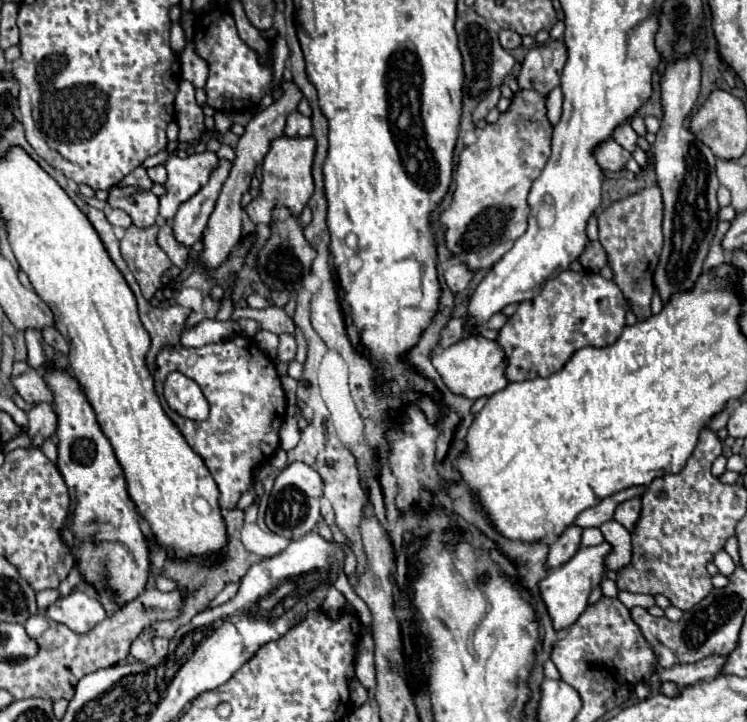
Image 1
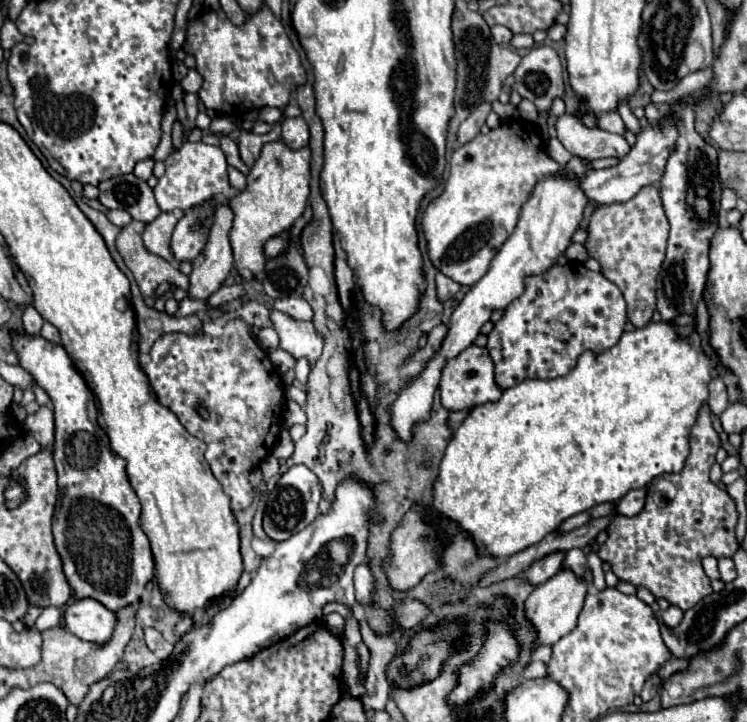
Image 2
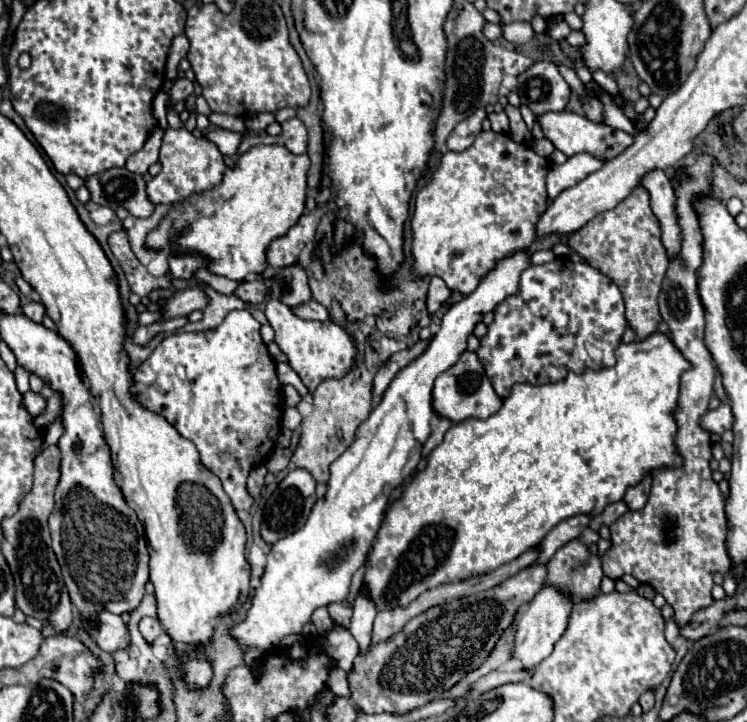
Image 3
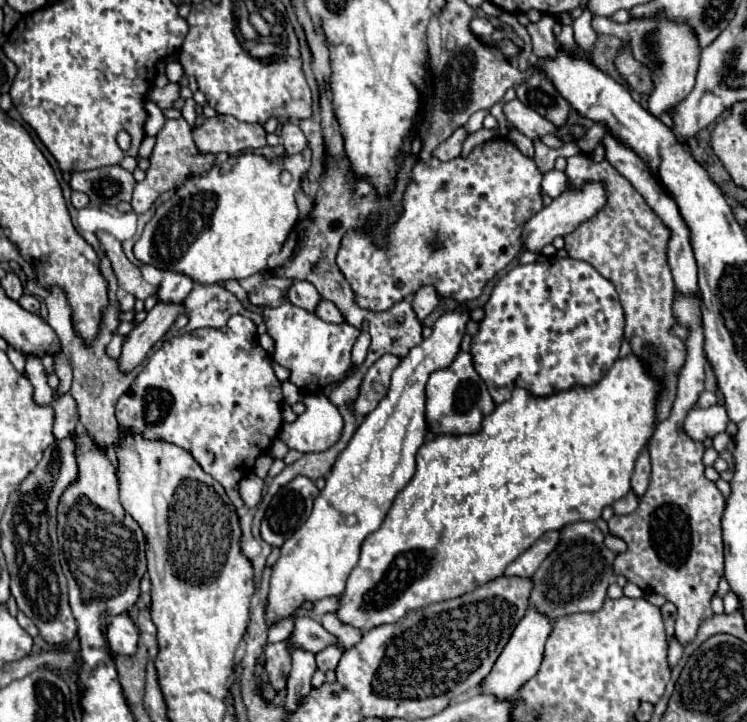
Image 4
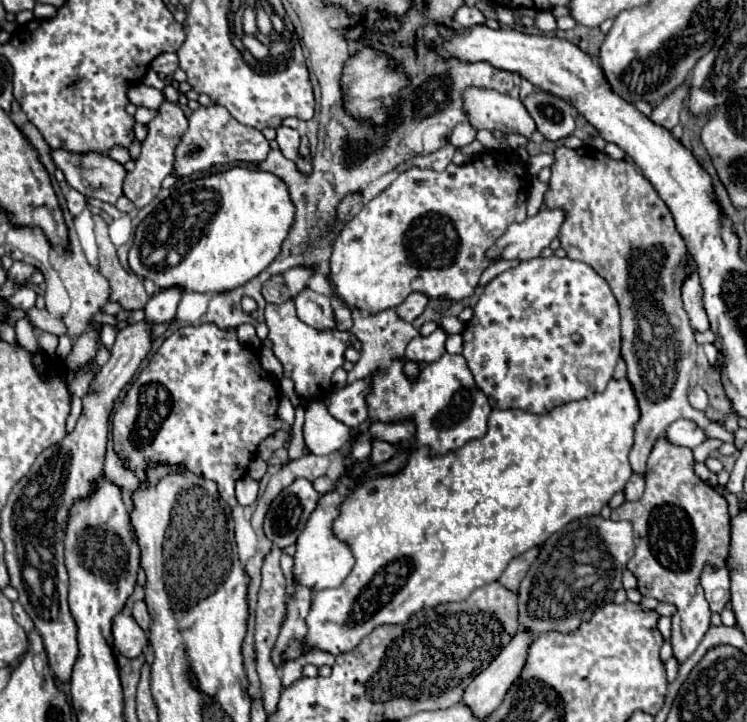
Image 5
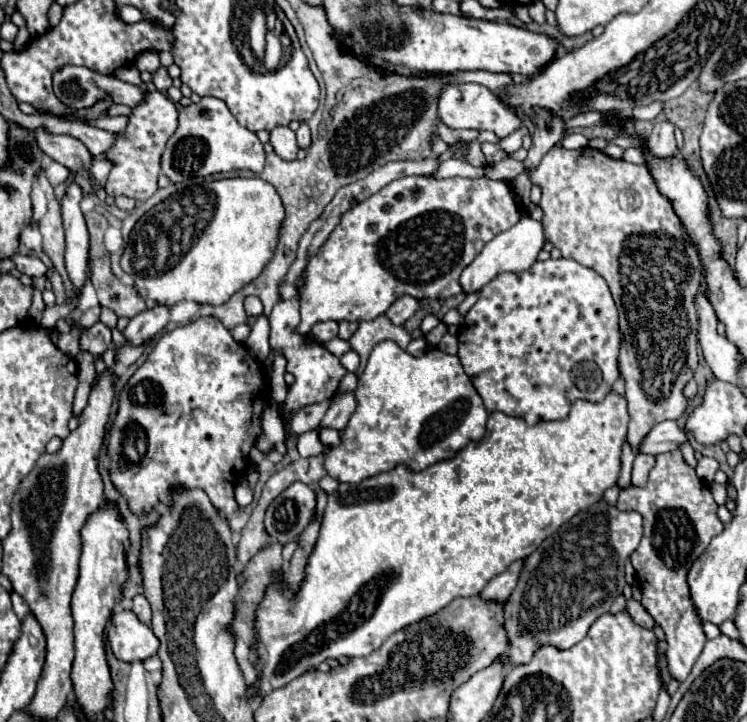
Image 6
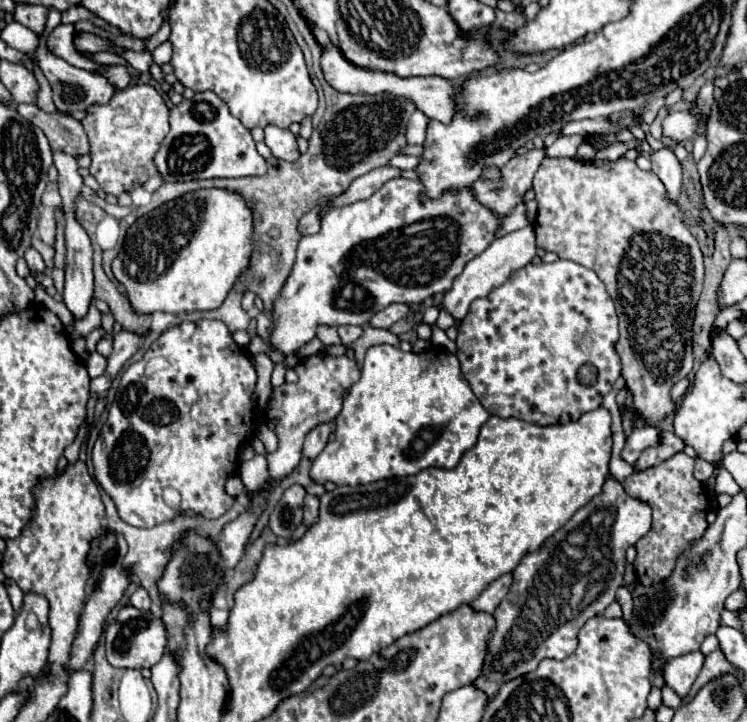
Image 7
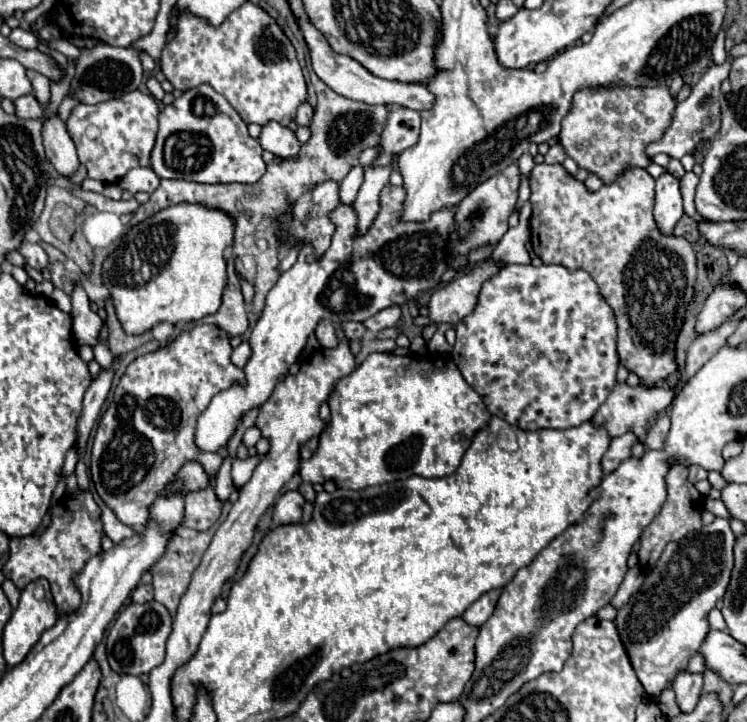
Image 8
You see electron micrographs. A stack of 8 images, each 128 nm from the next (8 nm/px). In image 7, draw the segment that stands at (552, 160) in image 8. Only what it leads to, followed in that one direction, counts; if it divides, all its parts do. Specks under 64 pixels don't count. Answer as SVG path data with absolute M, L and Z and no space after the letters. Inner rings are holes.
M562 136L550 148L546 148L546 156L550 156L550 158L572 158L582 142L584 142L584 136Z

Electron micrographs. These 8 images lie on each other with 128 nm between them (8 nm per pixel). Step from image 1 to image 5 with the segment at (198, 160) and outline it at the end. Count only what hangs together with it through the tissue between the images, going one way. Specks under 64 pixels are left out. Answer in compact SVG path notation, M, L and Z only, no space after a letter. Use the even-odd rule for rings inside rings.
M164 100L164 104L160 104L160 108L156 110L156 116L146 124L146 128L148 128L148 134L146 134L146 140L142 142L140 156L136 158L136 168L126 174L124 188L122 188L124 196L130 198L138 208L146 206L148 202L152 202L152 198L156 198L156 194L160 192L160 182L164 180L164 176L168 176L172 172L174 150L176 150L176 144L180 142L182 134L188 128L188 120L178 104Z

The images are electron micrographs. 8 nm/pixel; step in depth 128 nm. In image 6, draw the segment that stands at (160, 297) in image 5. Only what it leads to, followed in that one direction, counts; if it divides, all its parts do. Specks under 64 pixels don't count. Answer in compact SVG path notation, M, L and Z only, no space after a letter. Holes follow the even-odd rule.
M158 304L158 306L150 308L150 310L142 312L140 316L132 318L122 334L126 338L126 344L140 346L146 340L154 338L154 334L164 330L166 324L168 324L168 306Z

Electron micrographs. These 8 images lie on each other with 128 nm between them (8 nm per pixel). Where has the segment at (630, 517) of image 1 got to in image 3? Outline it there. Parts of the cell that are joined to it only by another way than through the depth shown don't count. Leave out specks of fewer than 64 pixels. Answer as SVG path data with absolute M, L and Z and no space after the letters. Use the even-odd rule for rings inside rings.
M644 474L644 478L642 478L636 486L632 486L632 488L626 490L624 502L628 504L630 510L640 510L640 508L646 504L646 500L648 500L648 492L650 492L650 484L652 484L650 474Z

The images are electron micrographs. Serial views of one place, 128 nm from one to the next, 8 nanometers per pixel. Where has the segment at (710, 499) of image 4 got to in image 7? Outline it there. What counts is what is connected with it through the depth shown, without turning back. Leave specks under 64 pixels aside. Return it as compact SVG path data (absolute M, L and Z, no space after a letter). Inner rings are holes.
M678 452L662 464L634 472L624 480L624 488L628 490L628 494L648 502L654 512L650 532L636 544L636 576L642 584L654 584L664 580L672 572L672 566L678 556L690 546L692 540L698 540L708 528L708 492L702 482L694 478L692 470L694 458L686 456L684 452ZM698 650L684 654L680 658L674 658L664 668L664 680L680 698L686 698L694 680L700 674L702 664L704 664L704 656Z

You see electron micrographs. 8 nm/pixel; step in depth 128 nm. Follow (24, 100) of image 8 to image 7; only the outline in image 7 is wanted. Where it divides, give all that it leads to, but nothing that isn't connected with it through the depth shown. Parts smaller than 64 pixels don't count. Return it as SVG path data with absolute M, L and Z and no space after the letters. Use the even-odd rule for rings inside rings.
M36 102L18 104L16 110L20 112L20 116L24 116L32 124L40 126L44 130L44 134L48 134L48 142L50 142L52 150L64 150L68 154L74 154L76 158L80 158L82 154L88 152L88 138L78 120L62 116L62 114L42 112L36 106Z

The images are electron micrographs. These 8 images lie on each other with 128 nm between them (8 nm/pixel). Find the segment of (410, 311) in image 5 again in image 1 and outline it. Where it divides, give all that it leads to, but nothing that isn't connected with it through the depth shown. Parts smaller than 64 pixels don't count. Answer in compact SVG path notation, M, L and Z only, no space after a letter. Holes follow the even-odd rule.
M456 264L456 266L450 266L448 270L444 270L444 280L454 294L462 292L468 286L468 282L472 280L472 276L474 274L466 268L466 264Z

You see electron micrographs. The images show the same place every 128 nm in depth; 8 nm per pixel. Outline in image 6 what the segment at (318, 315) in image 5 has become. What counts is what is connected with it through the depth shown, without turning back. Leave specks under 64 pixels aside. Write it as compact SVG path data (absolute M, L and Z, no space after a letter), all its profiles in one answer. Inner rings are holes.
M320 322L312 328L312 334L318 342L328 342L338 336L338 324L336 322Z

